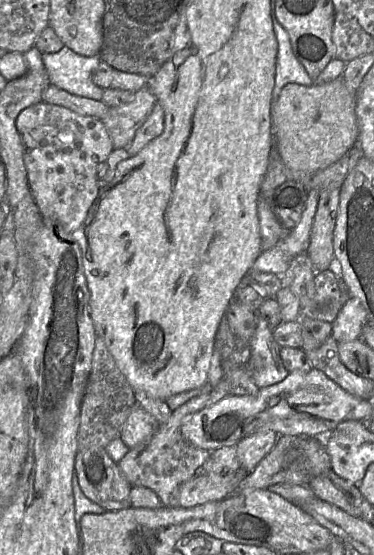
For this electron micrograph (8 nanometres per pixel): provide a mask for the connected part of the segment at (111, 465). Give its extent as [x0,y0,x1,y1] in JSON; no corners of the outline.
[75,447,132,512]

